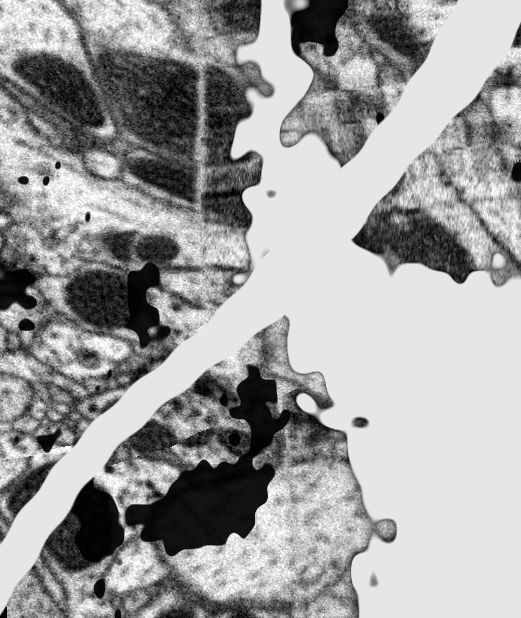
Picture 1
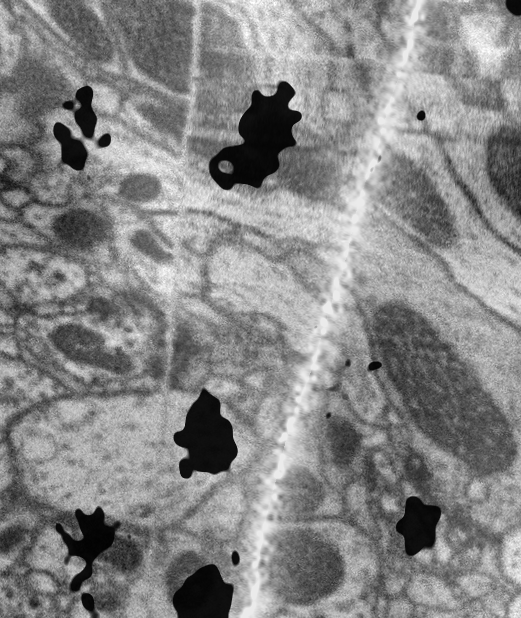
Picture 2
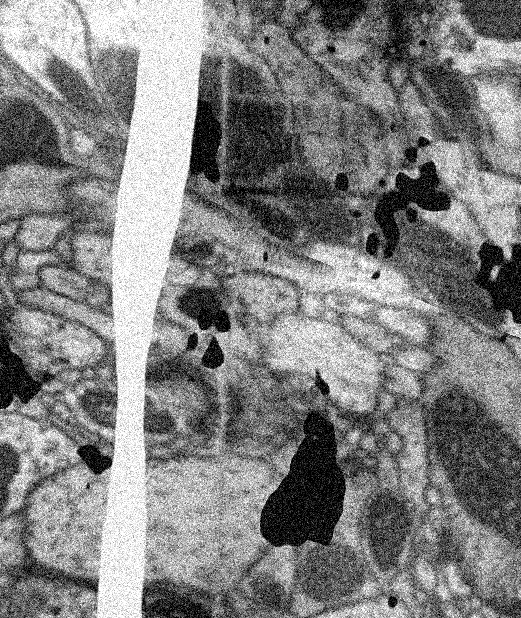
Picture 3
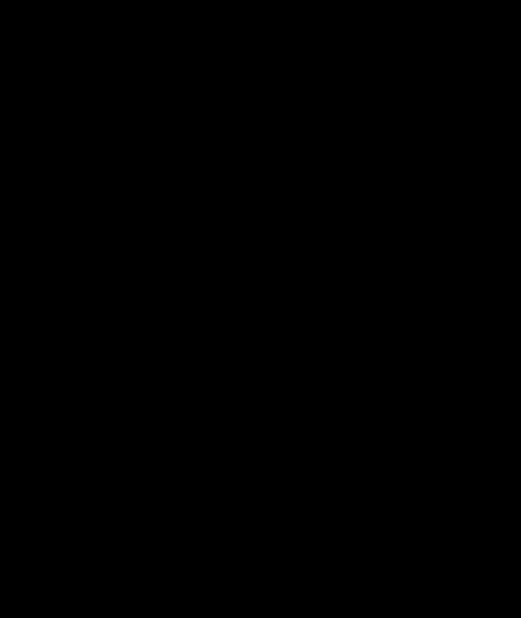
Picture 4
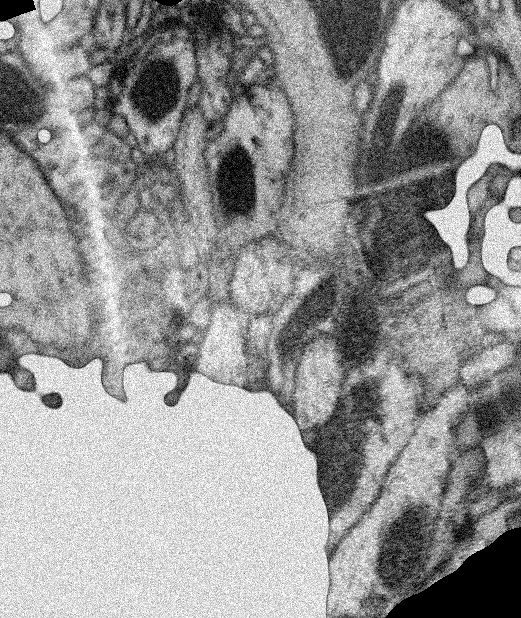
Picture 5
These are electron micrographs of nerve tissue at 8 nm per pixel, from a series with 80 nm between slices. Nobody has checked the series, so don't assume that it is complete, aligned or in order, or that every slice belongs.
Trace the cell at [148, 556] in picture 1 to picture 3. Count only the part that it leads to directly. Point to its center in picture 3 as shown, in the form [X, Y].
[0, 549]

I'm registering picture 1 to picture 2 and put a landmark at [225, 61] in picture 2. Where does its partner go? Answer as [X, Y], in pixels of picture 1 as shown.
[231, 118]

